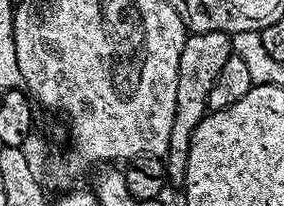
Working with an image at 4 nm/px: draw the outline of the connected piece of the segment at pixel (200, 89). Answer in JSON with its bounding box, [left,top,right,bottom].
[165,32,231,187]

